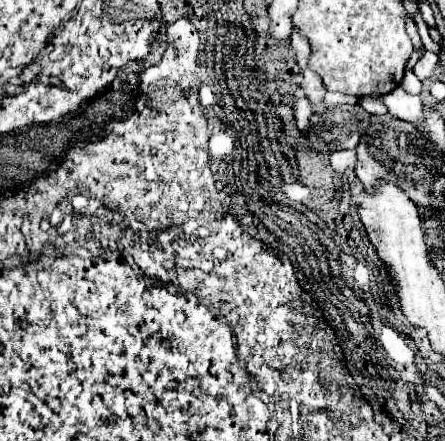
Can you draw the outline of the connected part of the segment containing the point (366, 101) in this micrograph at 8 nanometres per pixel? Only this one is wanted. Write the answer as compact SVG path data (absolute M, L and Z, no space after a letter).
M364 97L364 99L362 99L362 107L364 107L366 111L372 111L374 115L382 115L382 113L388 111L380 97Z

